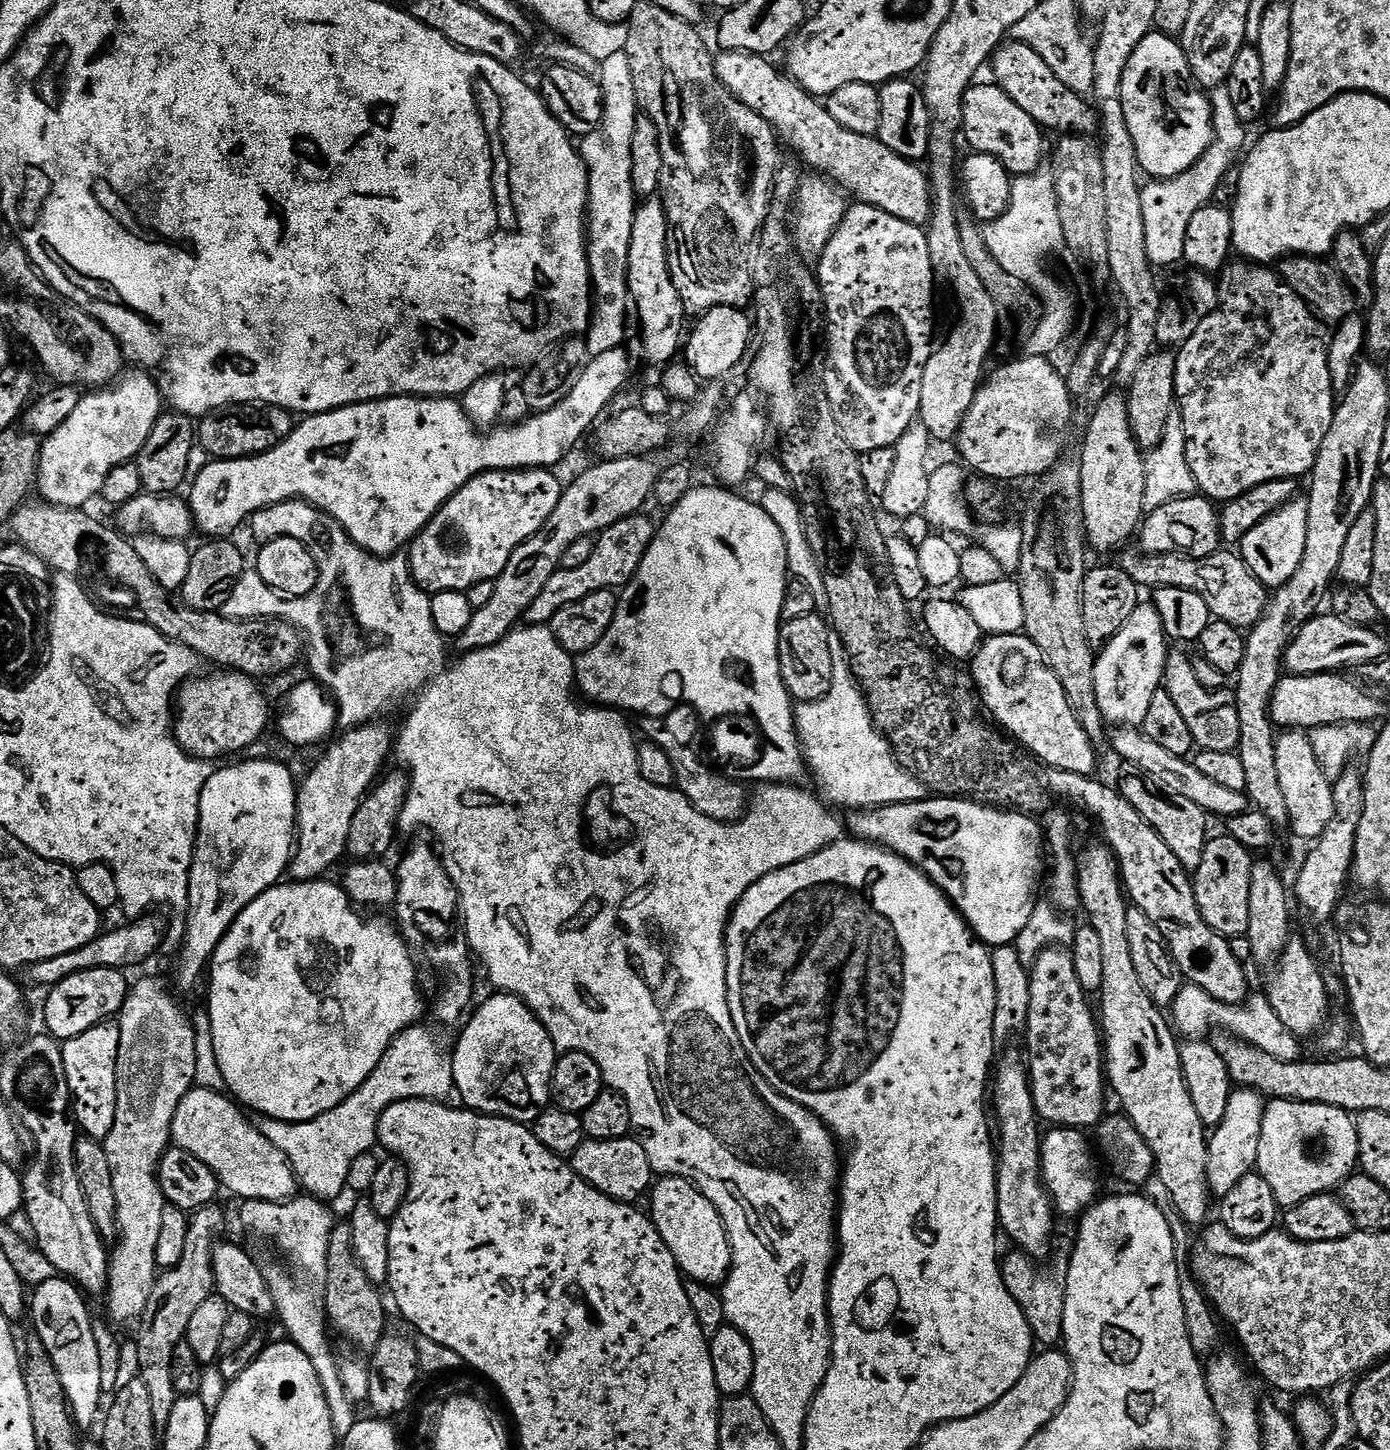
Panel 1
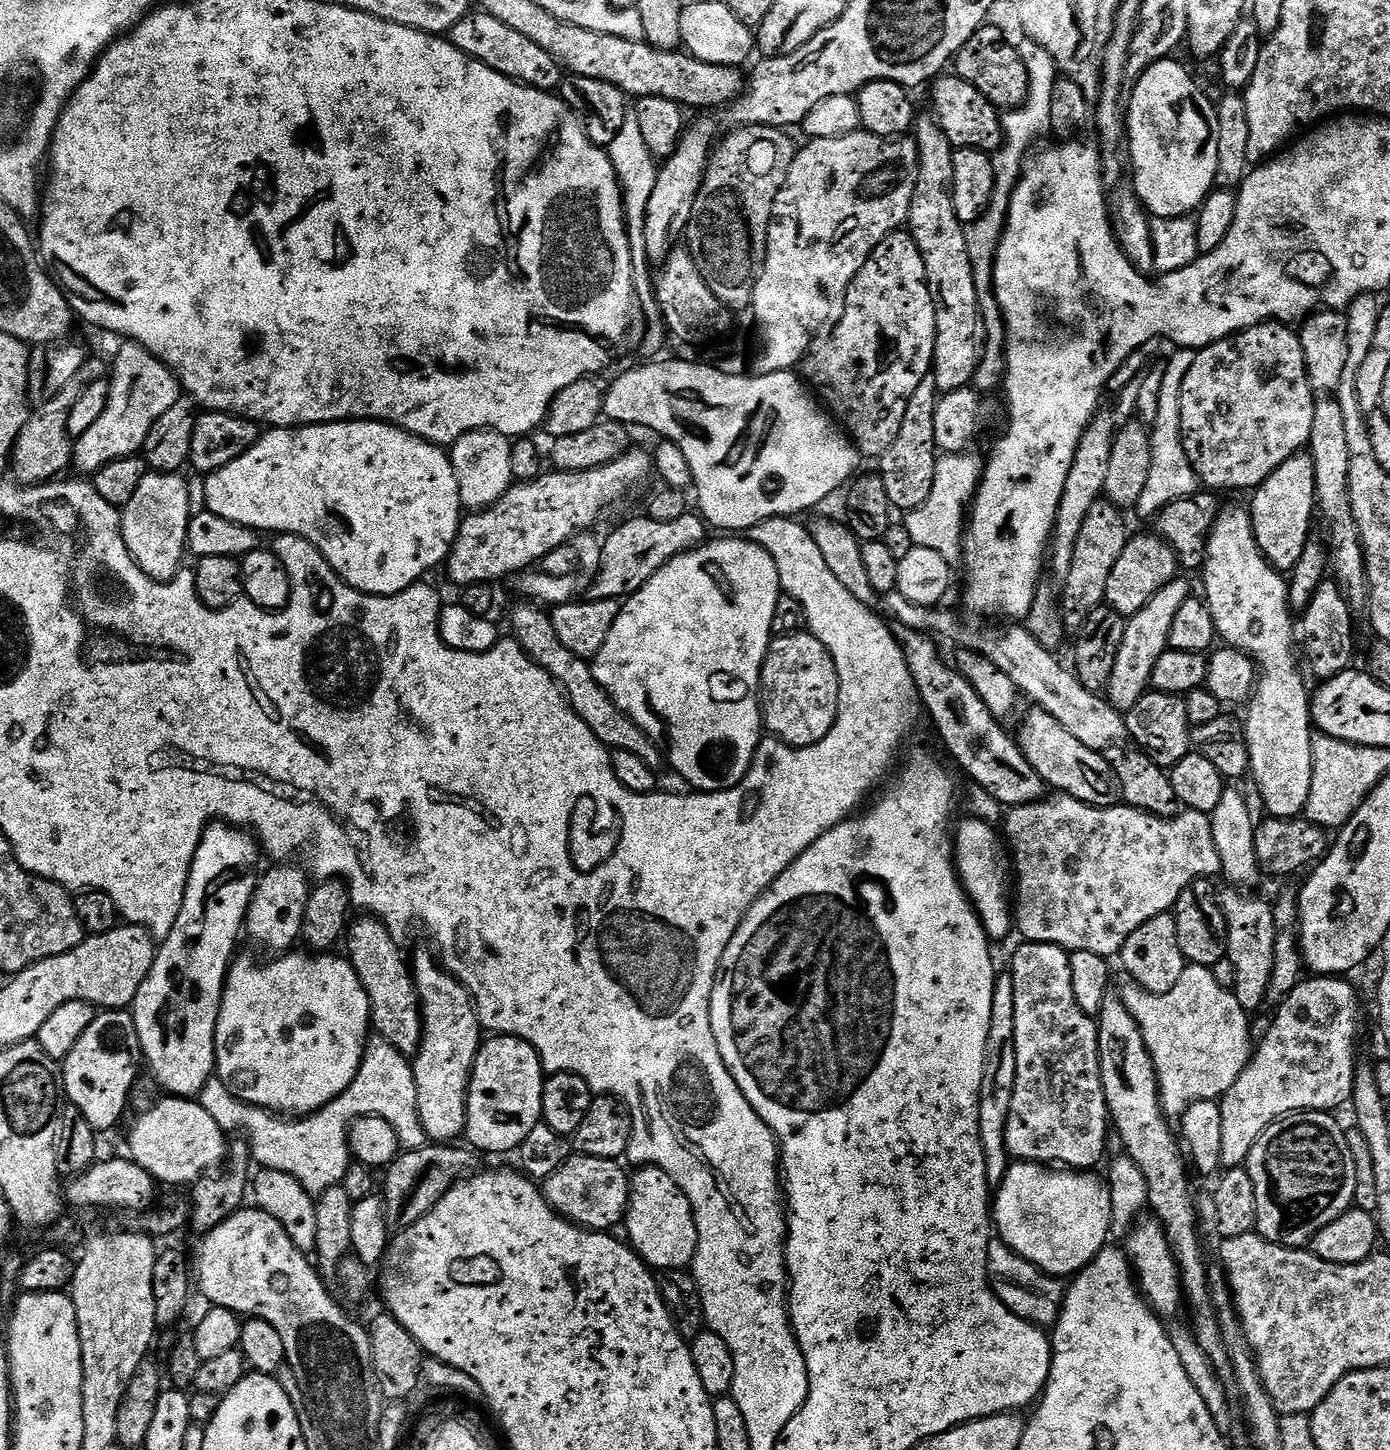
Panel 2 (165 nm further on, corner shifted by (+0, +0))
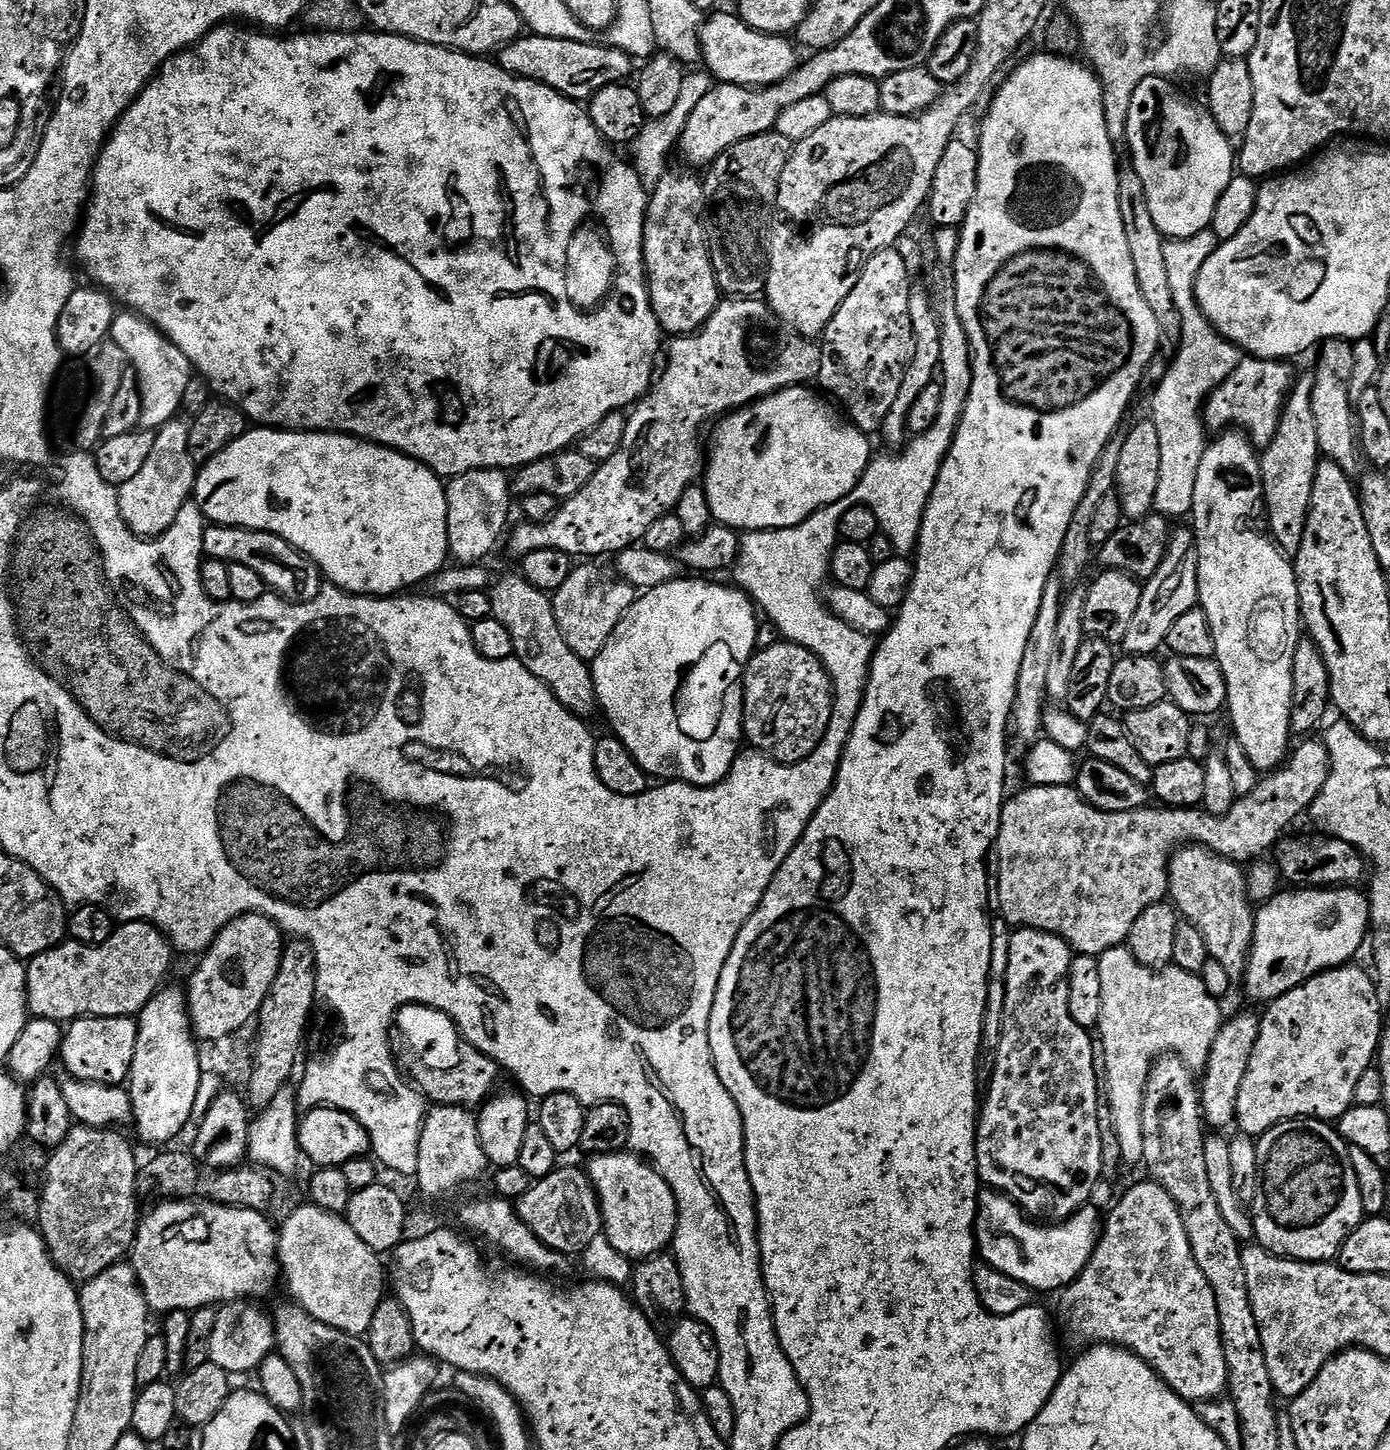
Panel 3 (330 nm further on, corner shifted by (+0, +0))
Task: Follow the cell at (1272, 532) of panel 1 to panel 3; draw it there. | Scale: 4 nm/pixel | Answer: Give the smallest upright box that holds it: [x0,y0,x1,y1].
[1260,375,1322,554]

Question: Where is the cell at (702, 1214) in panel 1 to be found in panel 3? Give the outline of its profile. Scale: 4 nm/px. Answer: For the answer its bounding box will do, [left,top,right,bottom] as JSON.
[586,1151,677,1262]

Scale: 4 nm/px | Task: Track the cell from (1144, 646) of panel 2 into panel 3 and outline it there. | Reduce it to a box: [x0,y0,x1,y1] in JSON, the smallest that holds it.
[1123,526,1199,656]

